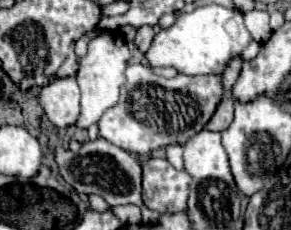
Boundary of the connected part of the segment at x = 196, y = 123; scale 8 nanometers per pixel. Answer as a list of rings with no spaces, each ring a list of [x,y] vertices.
[[[128,65],[126,85],[122,87],[120,101],[98,121],[100,137],[120,149],[140,155],[150,153],[158,147],[166,147],[170,143],[184,145],[192,135],[206,127],[220,99],[222,83],[218,75],[176,75],[174,79],[166,79],[152,73],[150,67]]]

